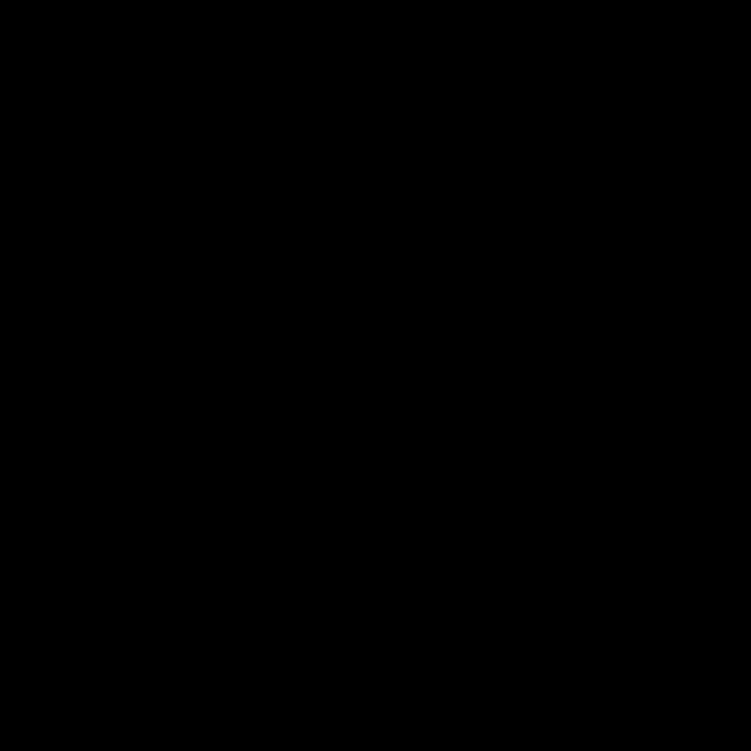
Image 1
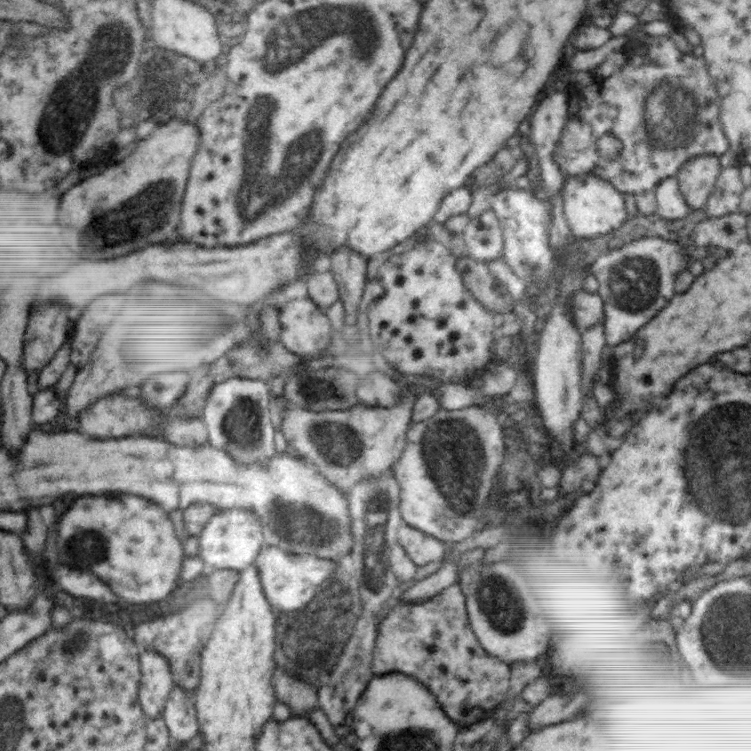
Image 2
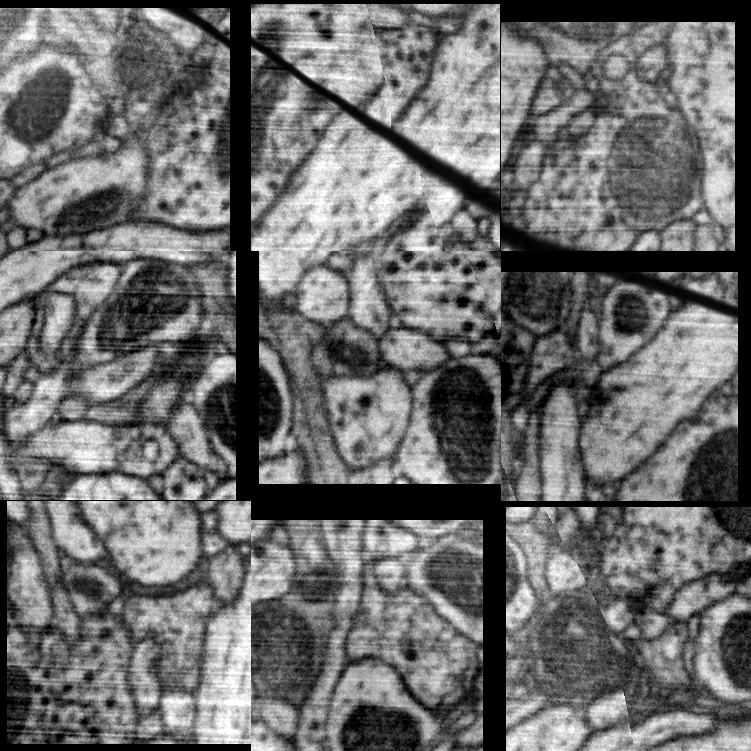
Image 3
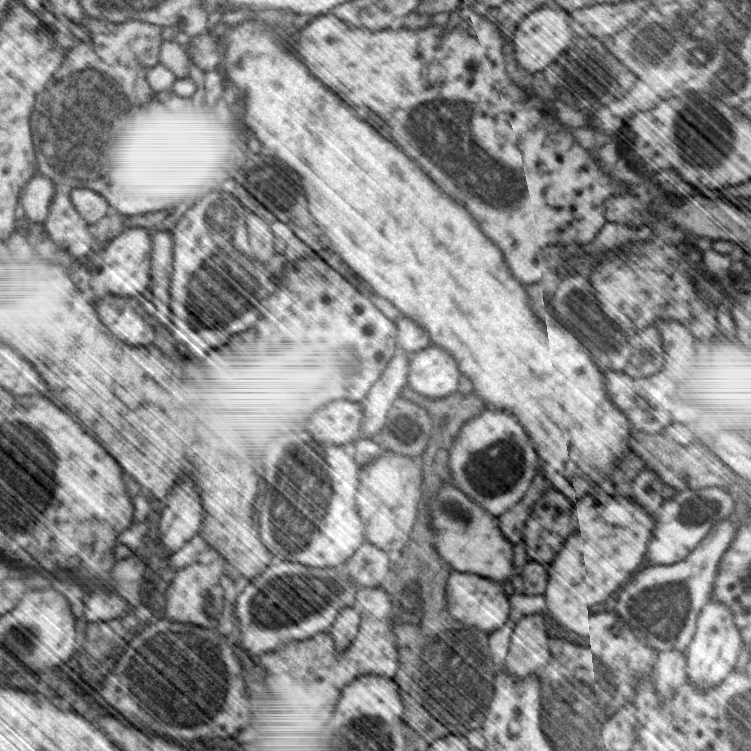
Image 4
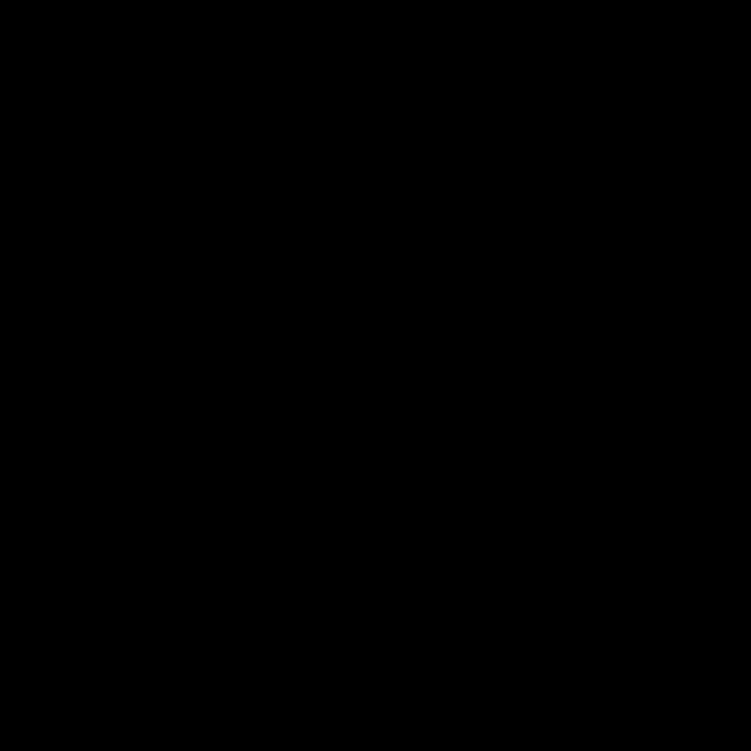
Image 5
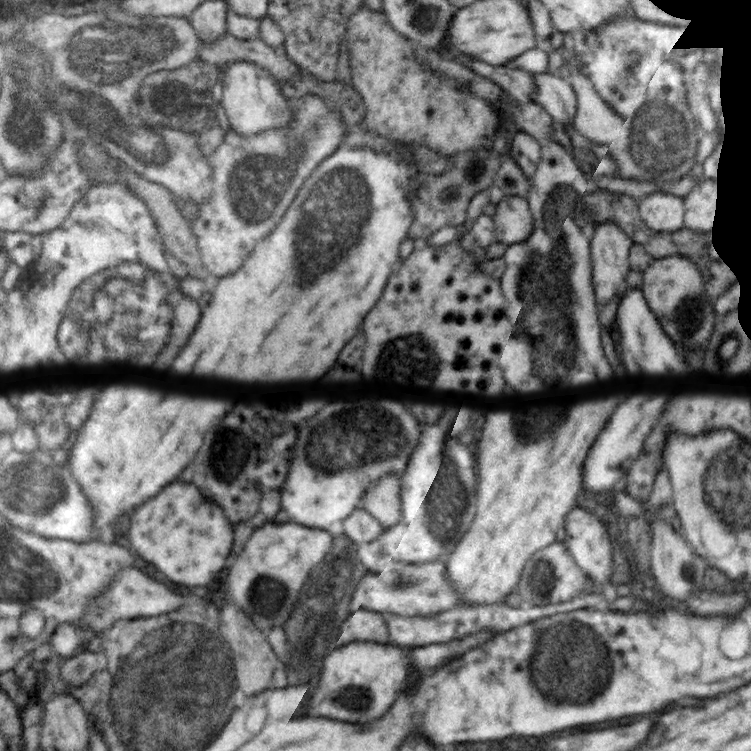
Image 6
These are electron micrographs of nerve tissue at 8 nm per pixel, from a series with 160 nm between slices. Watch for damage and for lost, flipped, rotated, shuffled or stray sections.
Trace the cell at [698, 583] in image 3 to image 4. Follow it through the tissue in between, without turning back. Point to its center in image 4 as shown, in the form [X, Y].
[99, 607]

